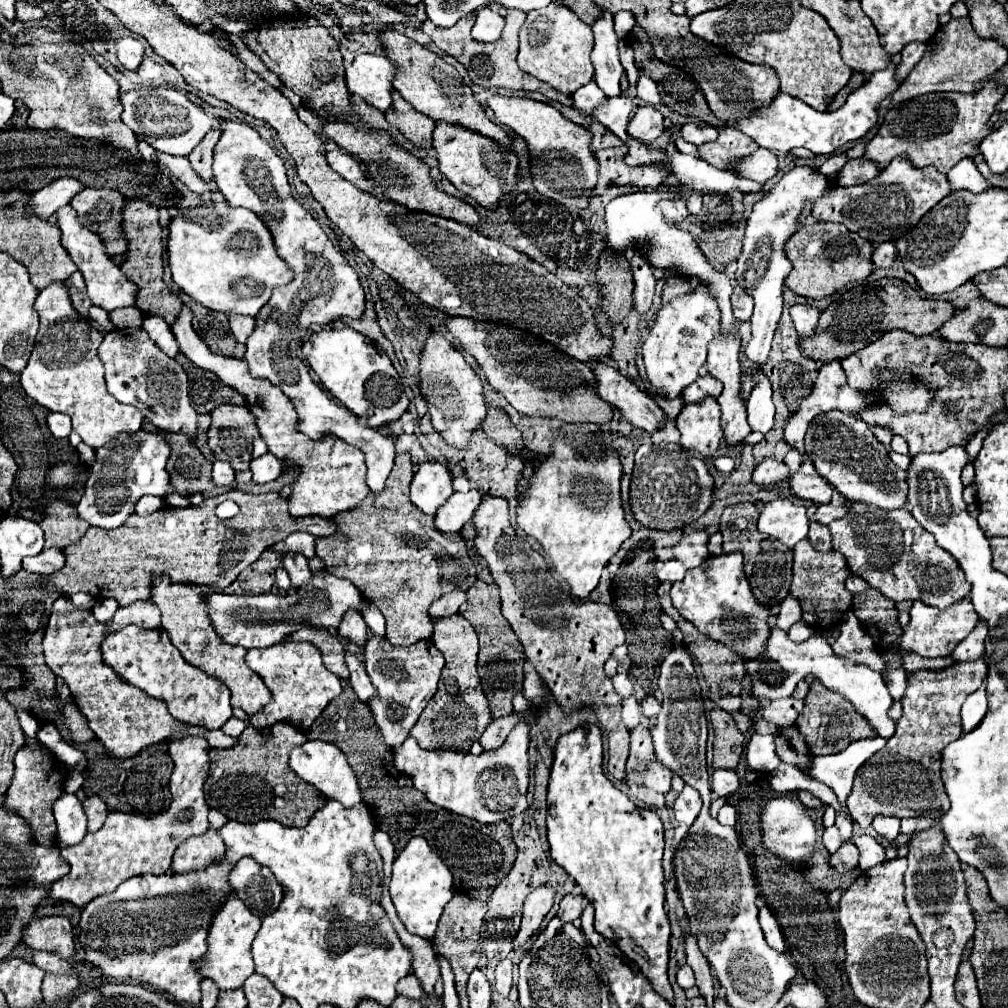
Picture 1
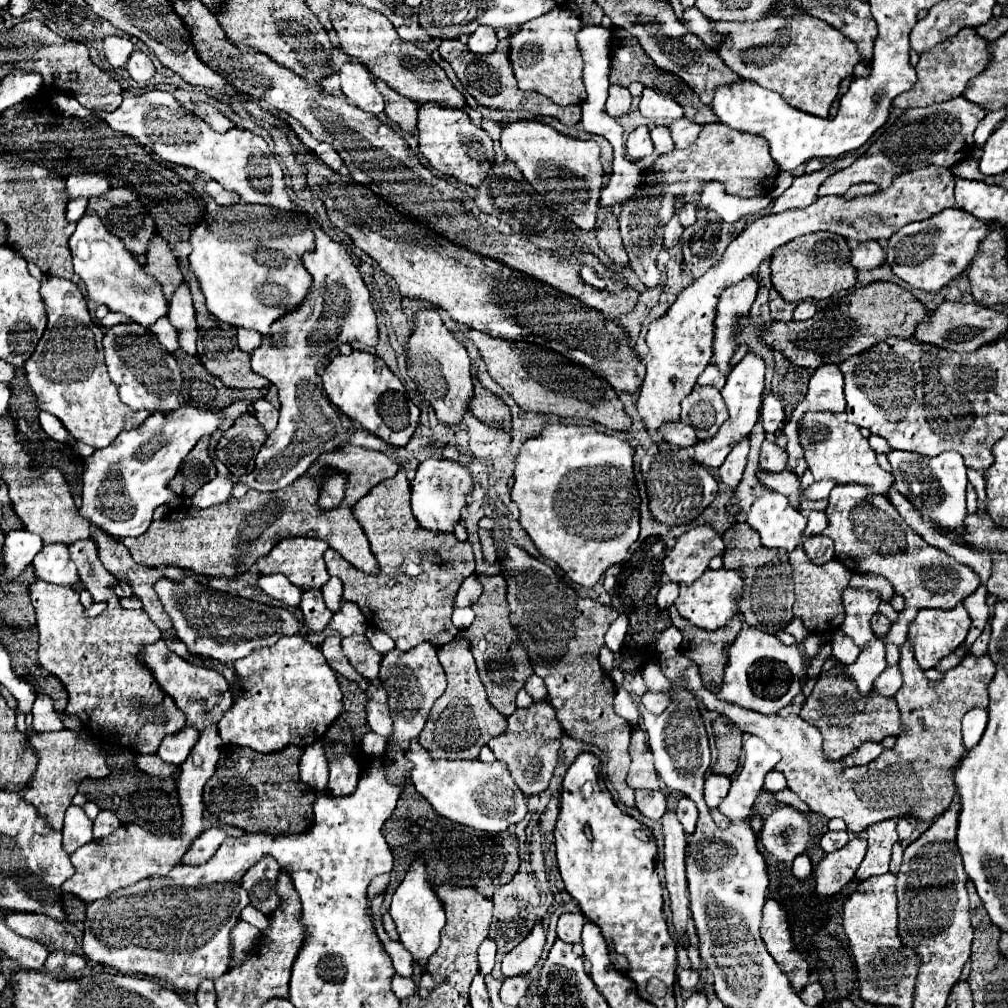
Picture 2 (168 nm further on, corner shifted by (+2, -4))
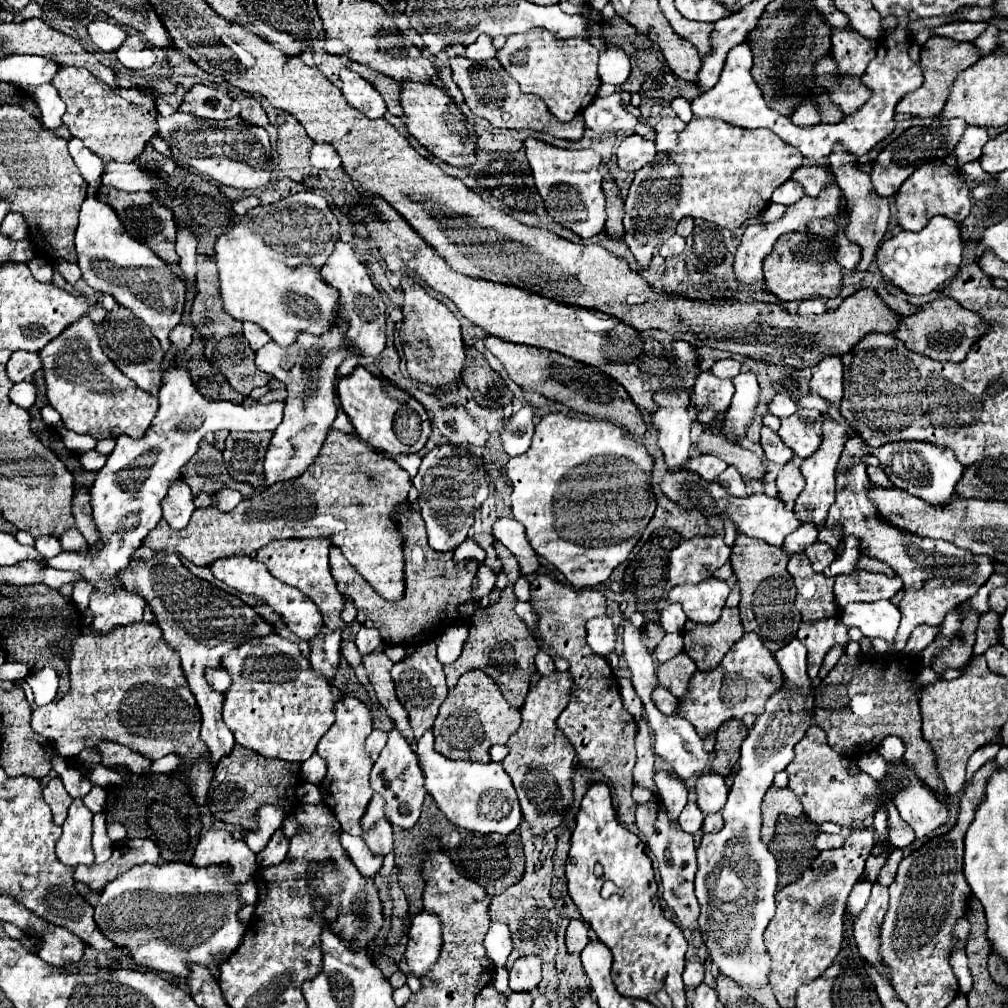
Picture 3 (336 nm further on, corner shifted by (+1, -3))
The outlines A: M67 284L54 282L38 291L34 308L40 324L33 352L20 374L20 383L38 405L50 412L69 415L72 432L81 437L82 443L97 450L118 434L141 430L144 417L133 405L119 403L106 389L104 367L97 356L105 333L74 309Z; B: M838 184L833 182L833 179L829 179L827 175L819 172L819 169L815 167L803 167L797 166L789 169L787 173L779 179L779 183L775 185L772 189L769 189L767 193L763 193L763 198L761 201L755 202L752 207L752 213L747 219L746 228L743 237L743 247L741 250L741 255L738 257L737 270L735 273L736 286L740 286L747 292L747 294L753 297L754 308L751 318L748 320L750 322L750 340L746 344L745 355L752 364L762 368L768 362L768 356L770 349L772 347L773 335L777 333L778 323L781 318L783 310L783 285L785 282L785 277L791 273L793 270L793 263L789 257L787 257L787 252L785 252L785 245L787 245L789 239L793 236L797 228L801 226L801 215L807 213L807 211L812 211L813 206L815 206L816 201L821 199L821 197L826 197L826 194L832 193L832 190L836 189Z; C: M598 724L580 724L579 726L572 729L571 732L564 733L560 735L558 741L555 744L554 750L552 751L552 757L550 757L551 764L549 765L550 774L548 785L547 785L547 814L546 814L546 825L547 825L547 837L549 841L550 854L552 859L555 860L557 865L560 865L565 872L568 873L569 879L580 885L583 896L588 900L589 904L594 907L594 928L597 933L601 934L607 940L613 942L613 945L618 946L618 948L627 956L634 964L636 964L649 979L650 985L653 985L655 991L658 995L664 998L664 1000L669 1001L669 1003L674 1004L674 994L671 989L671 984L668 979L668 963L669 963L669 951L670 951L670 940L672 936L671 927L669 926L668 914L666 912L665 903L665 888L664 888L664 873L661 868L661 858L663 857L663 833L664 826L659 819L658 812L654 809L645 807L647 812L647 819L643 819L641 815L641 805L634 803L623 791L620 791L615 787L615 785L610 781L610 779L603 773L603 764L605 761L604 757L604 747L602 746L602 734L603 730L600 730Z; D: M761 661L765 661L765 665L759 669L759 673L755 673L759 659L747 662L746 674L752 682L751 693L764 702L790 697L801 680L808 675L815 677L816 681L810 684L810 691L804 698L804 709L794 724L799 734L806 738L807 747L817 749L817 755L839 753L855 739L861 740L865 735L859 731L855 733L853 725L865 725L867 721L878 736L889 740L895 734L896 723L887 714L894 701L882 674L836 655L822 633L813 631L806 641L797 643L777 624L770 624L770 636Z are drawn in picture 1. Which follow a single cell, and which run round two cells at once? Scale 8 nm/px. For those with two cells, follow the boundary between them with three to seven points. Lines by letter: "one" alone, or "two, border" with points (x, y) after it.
A: one
B: one
C: one
D: two, border (816, 681), (819, 681), (829, 690), (848, 700), (866, 721)

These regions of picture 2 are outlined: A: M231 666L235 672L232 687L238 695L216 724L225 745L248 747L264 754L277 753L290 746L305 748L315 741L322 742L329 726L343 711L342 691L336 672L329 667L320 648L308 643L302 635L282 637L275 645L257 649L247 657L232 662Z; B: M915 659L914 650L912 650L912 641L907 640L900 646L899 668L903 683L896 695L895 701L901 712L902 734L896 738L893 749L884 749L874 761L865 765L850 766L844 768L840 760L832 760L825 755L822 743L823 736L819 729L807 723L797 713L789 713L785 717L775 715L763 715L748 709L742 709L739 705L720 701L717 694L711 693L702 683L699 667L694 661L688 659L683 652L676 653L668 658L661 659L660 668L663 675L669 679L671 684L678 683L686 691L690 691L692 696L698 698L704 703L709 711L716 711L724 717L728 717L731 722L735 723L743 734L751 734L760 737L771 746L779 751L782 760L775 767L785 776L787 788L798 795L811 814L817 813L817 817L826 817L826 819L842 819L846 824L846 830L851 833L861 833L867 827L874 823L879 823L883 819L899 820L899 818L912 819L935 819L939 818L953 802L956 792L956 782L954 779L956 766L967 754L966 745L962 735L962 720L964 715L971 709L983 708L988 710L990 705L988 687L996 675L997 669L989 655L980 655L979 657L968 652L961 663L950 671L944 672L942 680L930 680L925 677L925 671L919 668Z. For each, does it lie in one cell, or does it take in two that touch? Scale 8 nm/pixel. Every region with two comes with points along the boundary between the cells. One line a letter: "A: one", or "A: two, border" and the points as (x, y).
A: one
B: one

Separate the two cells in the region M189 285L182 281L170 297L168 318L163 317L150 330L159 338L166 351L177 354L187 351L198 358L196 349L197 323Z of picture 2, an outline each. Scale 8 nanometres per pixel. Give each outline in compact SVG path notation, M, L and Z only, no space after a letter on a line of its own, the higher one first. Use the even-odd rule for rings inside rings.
M182 281L173 296L170 297L168 318L179 332L180 351L187 351L193 359L198 358L196 349L197 323L194 303L189 285Z
M169 318L159 319L150 330L159 338L159 343L164 346L166 351L170 351L172 354L179 353L179 332L171 325Z

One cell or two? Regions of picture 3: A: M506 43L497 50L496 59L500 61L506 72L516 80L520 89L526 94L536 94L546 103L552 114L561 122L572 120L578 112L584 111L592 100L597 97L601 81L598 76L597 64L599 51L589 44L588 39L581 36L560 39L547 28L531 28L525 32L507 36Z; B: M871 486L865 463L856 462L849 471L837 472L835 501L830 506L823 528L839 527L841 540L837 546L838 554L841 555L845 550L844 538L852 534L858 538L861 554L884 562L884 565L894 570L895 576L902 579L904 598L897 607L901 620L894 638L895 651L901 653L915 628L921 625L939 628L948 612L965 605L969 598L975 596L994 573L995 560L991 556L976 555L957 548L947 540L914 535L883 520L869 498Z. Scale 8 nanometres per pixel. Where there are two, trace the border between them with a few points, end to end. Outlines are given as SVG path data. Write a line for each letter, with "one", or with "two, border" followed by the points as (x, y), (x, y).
A: one
B: one

